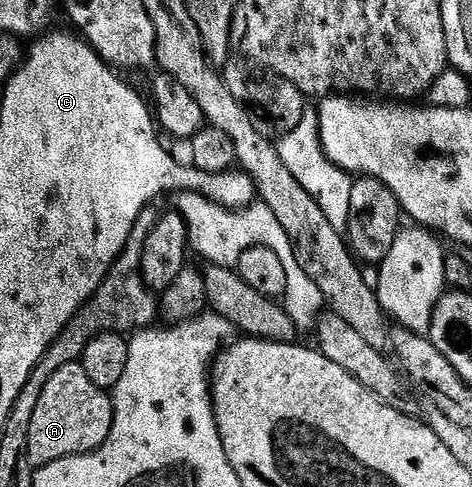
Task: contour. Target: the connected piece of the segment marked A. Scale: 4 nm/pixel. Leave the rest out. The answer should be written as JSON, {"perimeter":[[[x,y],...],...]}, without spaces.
{"perimeter":[[[81,363],[65,364],[48,378],[48,386],[40,394],[40,400],[36,402],[36,410],[32,413],[32,424],[28,426],[26,438],[25,459],[30,460],[31,469],[43,468],[45,464],[56,462],[65,456],[80,456],[83,452],[95,452],[108,438],[114,421],[114,402],[111,393],[107,389],[96,386],[84,374]]]}

